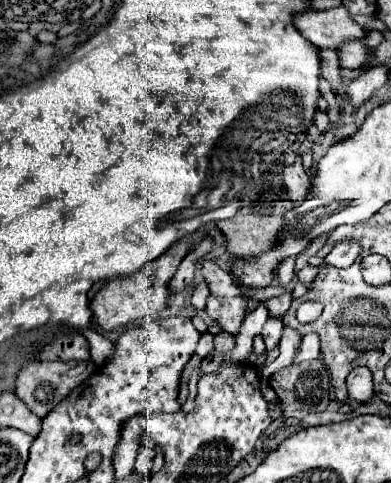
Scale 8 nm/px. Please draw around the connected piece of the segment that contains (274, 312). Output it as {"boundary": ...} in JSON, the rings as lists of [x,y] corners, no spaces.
{"boundary":[[[284,292],[284,296],[270,298],[270,300],[266,300],[264,304],[266,304],[268,316],[270,316],[270,318],[276,318],[276,320],[280,320],[280,318],[282,318],[282,316],[288,312],[288,308],[290,308],[290,302],[292,302],[292,296],[290,296],[290,292]]]}

